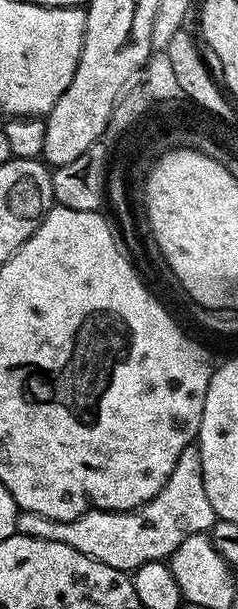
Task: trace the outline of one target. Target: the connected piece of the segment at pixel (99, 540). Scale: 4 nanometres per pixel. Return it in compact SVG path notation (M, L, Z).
M191 446L180 454L176 470L148 503L133 512L100 512L91 510L75 520L49 520L35 512L18 513L18 532L52 542L64 542L72 550L80 550L88 558L96 558L113 569L133 572L154 560L166 560L179 548L184 538L192 534L209 533L216 523L212 502L204 491L204 466L197 447Z

